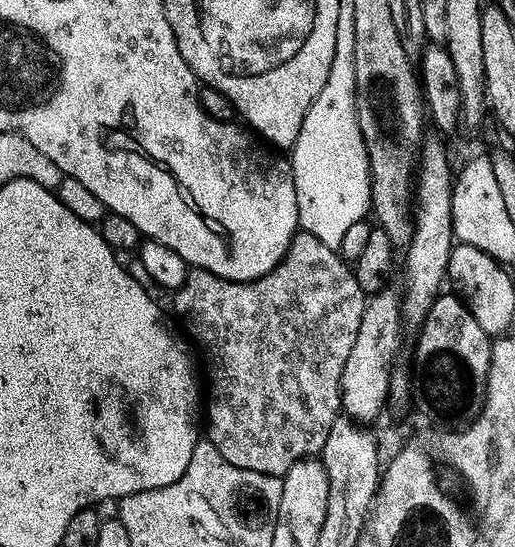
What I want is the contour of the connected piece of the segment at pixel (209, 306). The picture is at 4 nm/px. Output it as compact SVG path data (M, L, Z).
M299 230L291 241L286 256L268 274L247 283L237 283L207 271L190 269L187 270L185 281L173 292L173 295L175 313L182 318L187 333L194 338L195 345L202 350L203 357L207 359L206 383L204 379L204 419L205 422L207 419L210 424L204 427L204 435L208 442L222 454L224 461L261 475L281 477L301 459L321 456L329 430L340 416L344 361L348 361L352 353L352 345L356 345L356 333L360 333L360 317L364 317L364 309L368 302L368 296L360 289L351 264L345 261L335 248L324 245L324 241L312 237L312 233Z

